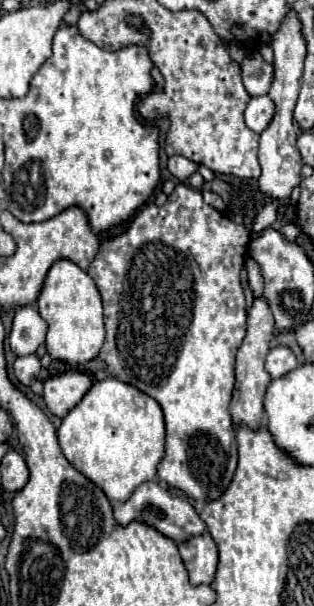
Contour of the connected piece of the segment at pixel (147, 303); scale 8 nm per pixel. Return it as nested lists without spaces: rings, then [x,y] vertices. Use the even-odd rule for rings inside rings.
[[[178,183],[162,207],[146,205],[142,211],[138,211],[138,215],[134,217],[134,221],[126,233],[122,233],[120,237],[112,239],[112,241],[102,243],[94,261],[88,267],[88,275],[94,279],[94,283],[100,291],[100,297],[102,297],[104,323],[106,323],[106,341],[104,341],[98,357],[106,363],[106,371],[112,377],[116,377],[118,381],[124,381],[128,385],[134,385],[142,393],[150,395],[162,407],[164,421],[166,421],[166,455],[158,465],[158,477],[162,481],[166,481],[170,487],[184,491],[194,501],[204,501],[204,503],[218,499],[228,489],[228,483],[232,483],[236,463],[238,463],[238,445],[236,445],[228,405],[230,405],[232,391],[234,391],[234,357],[246,335],[246,301],[244,301],[244,293],[242,293],[242,285],[240,285],[240,271],[244,267],[248,243],[250,243],[250,233],[244,225],[236,225],[232,219],[218,213],[214,207],[206,205],[202,199],[202,193],[198,189],[194,191],[186,183]]]

